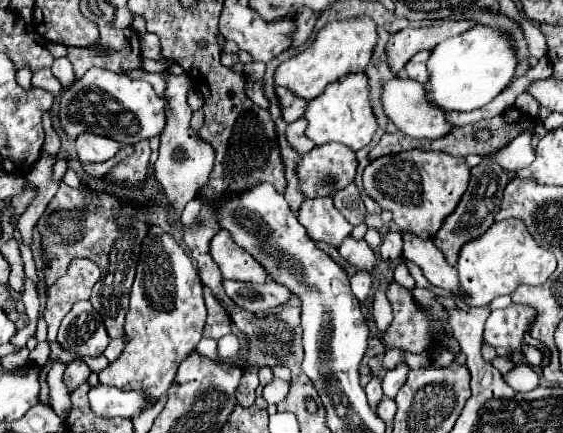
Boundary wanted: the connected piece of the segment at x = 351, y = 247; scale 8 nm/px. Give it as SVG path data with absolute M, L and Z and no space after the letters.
M346 237L340 247L338 247L340 255L350 261L350 265L354 265L358 271L366 269L366 271L372 271L374 265L376 265L376 257L374 257L374 251L370 249L370 245L360 239L356 241L354 237Z

